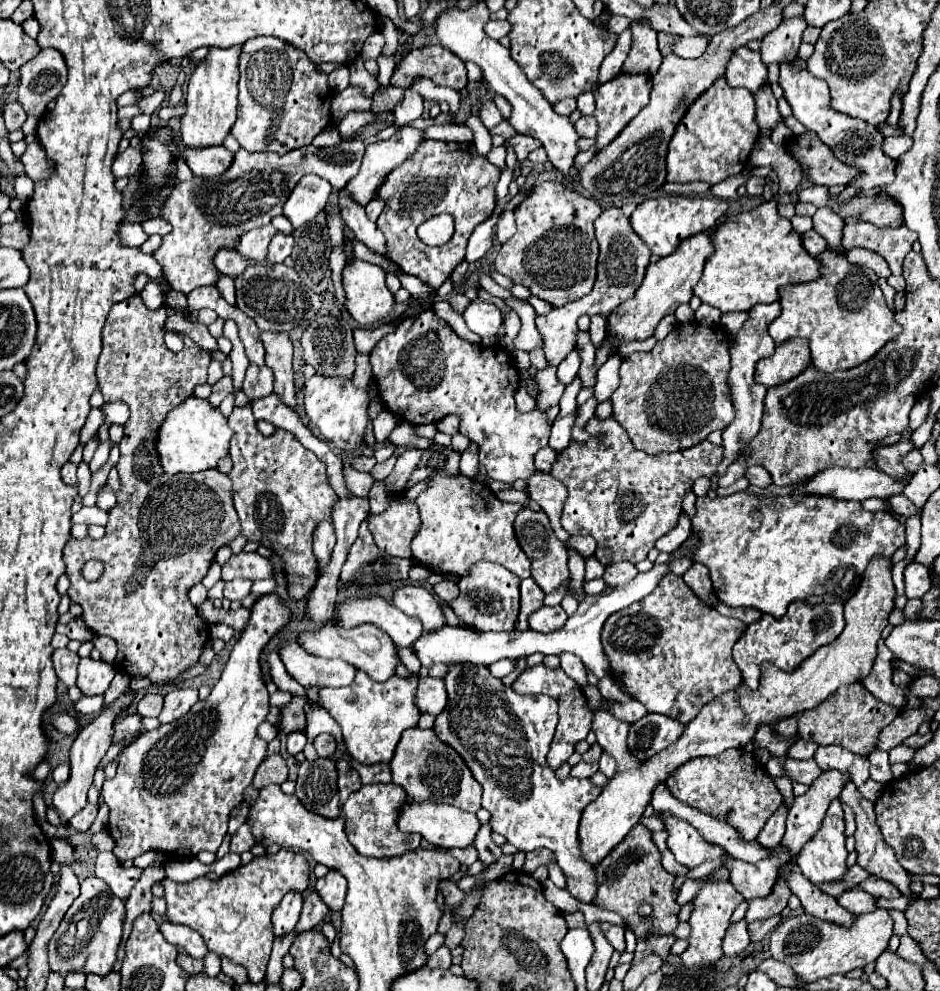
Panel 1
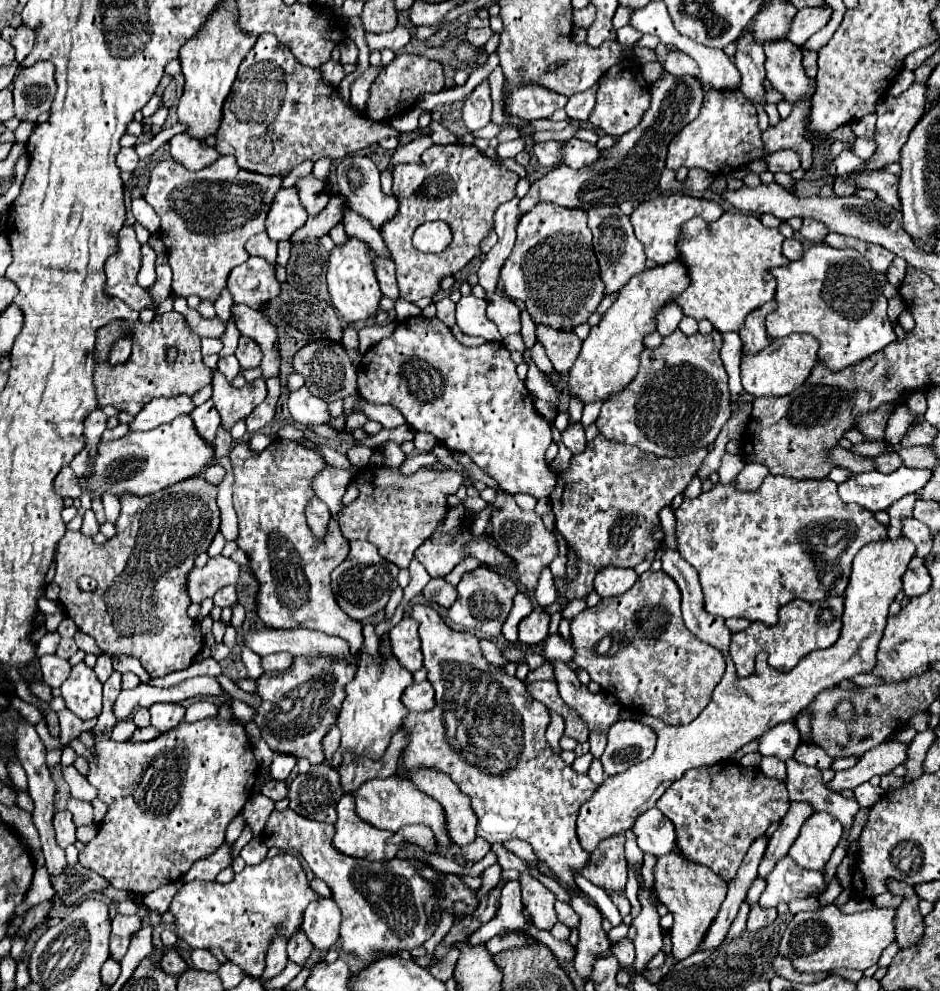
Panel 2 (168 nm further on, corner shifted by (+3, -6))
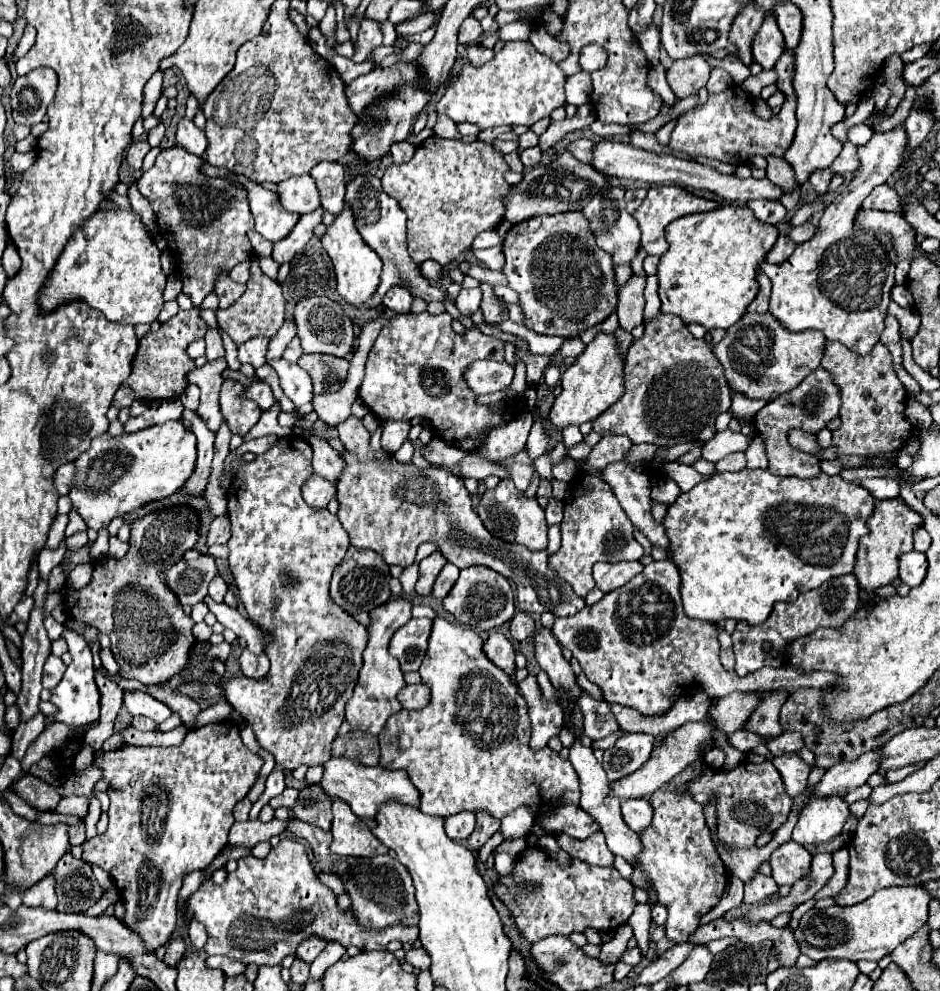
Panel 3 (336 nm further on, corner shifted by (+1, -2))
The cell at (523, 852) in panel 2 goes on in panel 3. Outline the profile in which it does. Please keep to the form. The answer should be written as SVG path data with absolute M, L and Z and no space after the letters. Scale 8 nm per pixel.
M515 809L513 813L509 813L509 817L505 817L505 821L499 827L499 833L505 839L517 839L517 837L525 837L531 827L533 827L533 815L527 809Z

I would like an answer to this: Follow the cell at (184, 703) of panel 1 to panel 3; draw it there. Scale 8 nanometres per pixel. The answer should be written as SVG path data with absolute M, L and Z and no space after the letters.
M141 691L125 693L123 705L129 709L131 715L145 715L145 717L153 719L157 725L163 723L163 721L167 721L173 715L173 711L165 703L157 701L149 693L141 693Z

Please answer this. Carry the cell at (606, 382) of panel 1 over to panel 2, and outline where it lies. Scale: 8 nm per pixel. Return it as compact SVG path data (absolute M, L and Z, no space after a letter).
M591 403L591 405L585 405L581 425L583 425L583 427L587 427L587 425L595 423L595 419L597 419L597 415L599 415L599 409L601 409L601 403Z

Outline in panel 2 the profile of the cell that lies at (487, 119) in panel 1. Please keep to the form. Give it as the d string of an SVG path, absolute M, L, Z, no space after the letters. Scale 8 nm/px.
M481 81L477 91L471 91L463 105L463 121L469 131L481 129L491 121L491 99L489 99L489 81Z

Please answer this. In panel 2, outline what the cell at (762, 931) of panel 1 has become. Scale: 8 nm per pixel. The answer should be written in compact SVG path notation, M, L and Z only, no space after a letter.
M753 905L749 911L749 919L747 919L747 929L749 931L759 931L761 927L767 927L773 919L777 917L777 909L763 909L761 905Z

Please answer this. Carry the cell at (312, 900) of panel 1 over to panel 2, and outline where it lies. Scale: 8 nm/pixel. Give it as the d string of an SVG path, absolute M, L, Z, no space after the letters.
M303 931L295 933L295 935L291 937L289 945L287 945L287 957L289 957L289 961L293 961L293 963L297 963L297 965L301 965L301 967L305 967L305 961L309 959L311 951L313 951L313 947L311 947L311 943L309 943L309 939L305 937Z

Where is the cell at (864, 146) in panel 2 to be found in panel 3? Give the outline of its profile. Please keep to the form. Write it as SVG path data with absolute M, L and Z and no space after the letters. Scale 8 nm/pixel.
M863 123L853 125L853 127L847 131L847 137L849 137L849 141L851 141L853 145L865 145L865 143L869 143L869 137L871 137L871 135L873 135L873 129L867 127L867 125L863 125Z

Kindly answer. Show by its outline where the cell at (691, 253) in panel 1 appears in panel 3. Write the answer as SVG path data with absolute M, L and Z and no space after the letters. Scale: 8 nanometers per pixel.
M597 333L595 339L585 347L575 363L561 375L561 395L555 399L553 409L549 413L549 421L563 429L565 425L581 425L585 421L593 421L599 417L609 405L617 403L625 393L623 381L623 367L625 361L619 353L619 343L615 333Z

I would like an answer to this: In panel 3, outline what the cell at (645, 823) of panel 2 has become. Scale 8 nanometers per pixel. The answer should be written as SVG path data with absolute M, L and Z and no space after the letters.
M633 799L633 801L623 801L621 803L621 813L625 817L625 823L629 829L643 833L651 821L653 821L653 807L645 799Z

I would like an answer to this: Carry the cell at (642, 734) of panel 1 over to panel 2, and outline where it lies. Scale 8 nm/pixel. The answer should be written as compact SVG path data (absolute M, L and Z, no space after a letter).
M617 721L609 729L607 747L601 755L605 775L617 775L631 765L649 759L655 749L655 731L639 721Z

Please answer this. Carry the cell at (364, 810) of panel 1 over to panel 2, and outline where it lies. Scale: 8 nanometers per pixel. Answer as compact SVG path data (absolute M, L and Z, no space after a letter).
M343 795L337 803L337 823L333 845L339 853L349 857L361 857L367 861L389 861L401 849L391 843L389 831L379 831L367 821L361 821L355 813L355 801L351 795Z

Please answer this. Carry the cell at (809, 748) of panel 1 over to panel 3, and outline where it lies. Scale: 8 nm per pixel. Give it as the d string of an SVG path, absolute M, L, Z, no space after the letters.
M741 729L741 733L733 733L733 737L729 737L731 745L733 745L735 749L743 751L743 753L747 753L749 749L755 749L755 747L759 747L759 745L767 745L771 739L773 739L773 737L763 737L763 735L757 735L757 733L753 733L753 731L747 731L747 729L745 729L745 731Z

